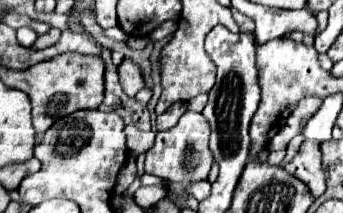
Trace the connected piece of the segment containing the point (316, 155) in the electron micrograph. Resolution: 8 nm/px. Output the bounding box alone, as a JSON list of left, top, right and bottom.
[286,139,326,197]

